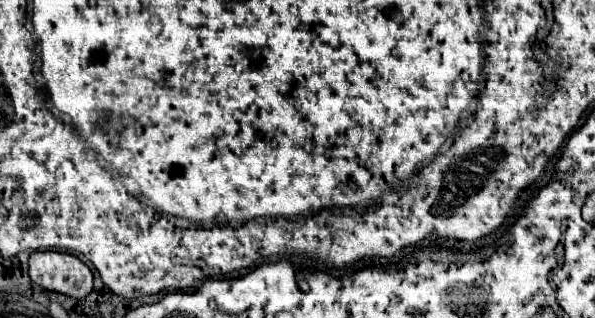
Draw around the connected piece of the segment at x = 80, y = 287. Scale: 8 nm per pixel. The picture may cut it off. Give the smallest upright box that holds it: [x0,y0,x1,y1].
[29,251,93,299]

